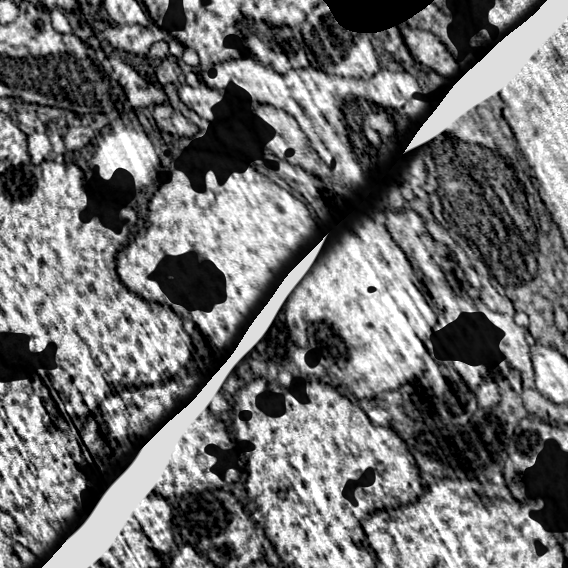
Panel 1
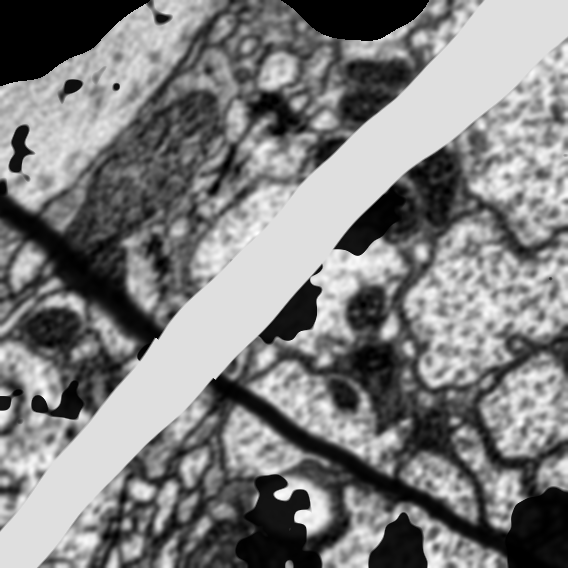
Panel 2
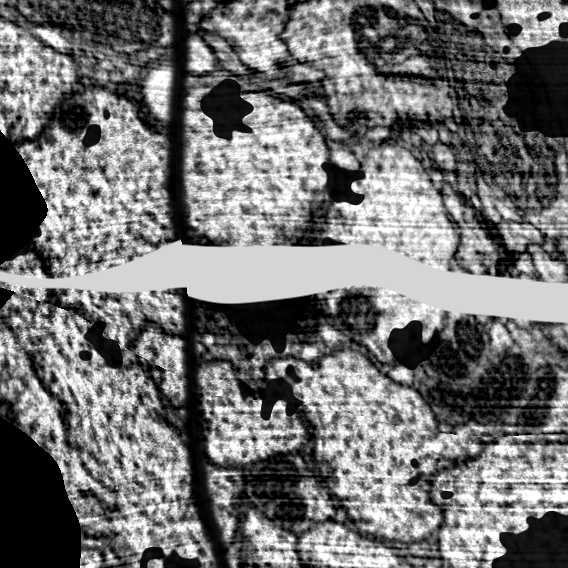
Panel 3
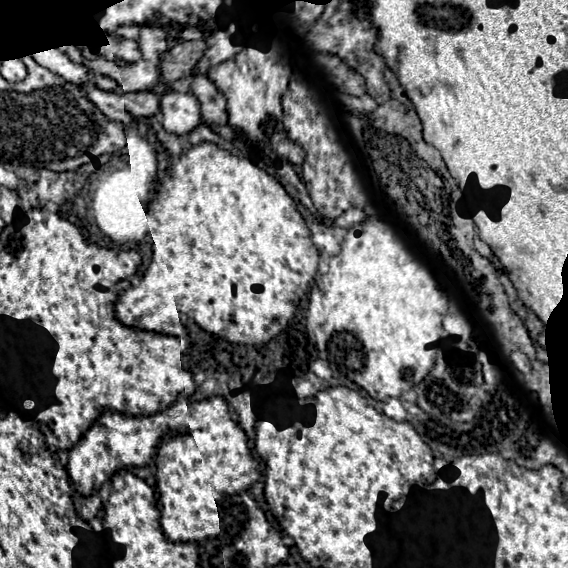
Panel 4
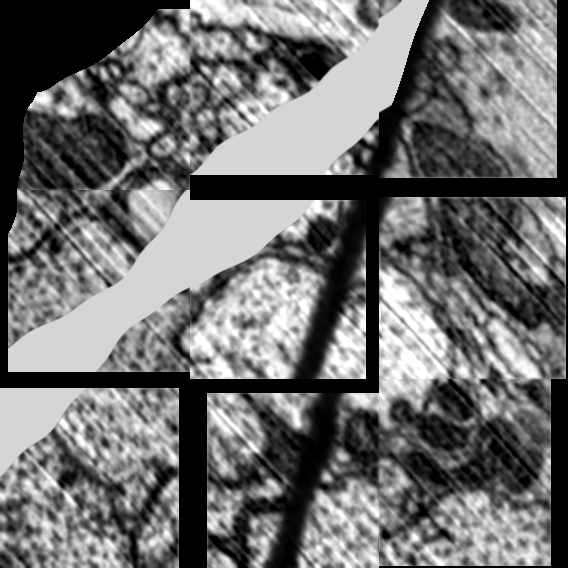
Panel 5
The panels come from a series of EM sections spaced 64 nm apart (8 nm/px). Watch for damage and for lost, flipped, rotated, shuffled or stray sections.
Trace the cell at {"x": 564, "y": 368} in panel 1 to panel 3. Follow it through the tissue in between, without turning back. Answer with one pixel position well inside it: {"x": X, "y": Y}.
{"x": 555, "y": 272}

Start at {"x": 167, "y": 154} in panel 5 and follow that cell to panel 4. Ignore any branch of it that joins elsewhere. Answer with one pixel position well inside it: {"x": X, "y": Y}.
{"x": 144, "y": 104}

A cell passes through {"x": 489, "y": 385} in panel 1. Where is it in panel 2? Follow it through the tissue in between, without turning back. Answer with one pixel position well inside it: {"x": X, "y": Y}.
{"x": 326, "y": 119}

